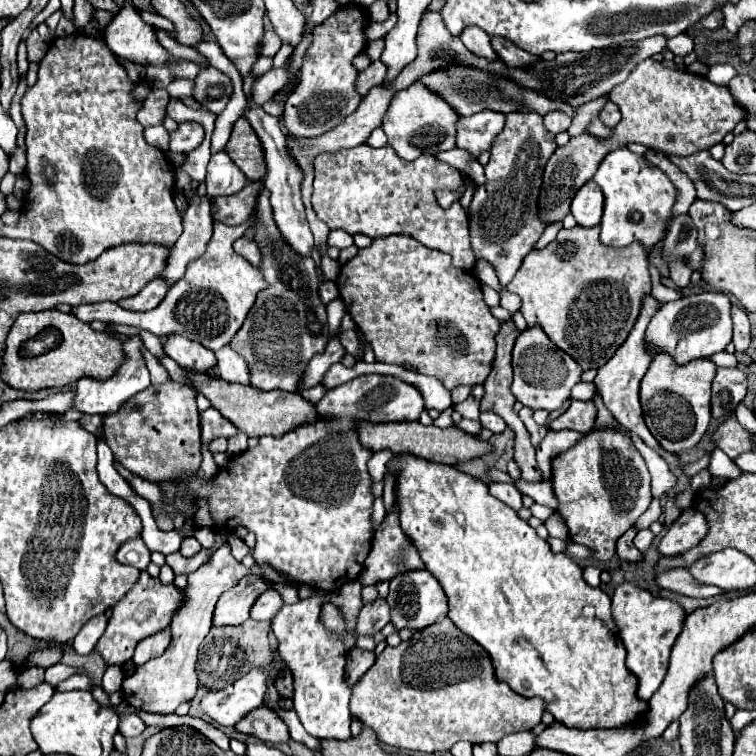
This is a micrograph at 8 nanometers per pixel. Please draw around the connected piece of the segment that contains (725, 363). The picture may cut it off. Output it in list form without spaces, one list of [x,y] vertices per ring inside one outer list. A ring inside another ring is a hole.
[[[720,351],[716,355],[710,357],[718,367],[726,367],[726,369],[736,369],[738,367],[738,361],[736,361],[736,355],[732,353],[726,353],[726,351]]]

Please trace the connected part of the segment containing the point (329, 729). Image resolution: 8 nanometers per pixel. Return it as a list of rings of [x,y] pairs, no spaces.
[[[312,593],[294,605],[284,605],[272,619],[272,631],[278,639],[278,651],[288,661],[294,677],[294,711],[298,713],[304,729],[318,739],[346,739],[350,737],[350,687],[344,679],[346,649],[336,637],[318,621],[318,613],[326,597]]]

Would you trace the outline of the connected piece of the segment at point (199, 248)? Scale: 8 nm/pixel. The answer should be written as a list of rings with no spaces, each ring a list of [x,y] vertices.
[[[194,195],[184,213],[184,231],[178,237],[176,245],[172,247],[168,265],[162,273],[162,277],[168,281],[168,285],[178,281],[184,275],[186,265],[192,259],[198,259],[206,251],[210,237],[212,237],[210,201],[208,201],[208,197]]]

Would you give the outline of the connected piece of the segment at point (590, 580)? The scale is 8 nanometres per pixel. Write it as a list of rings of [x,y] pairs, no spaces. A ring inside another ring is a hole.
[[[584,567],[584,571],[582,571],[582,575],[584,575],[584,581],[590,585],[590,587],[598,587],[600,585],[600,569],[598,567]]]

